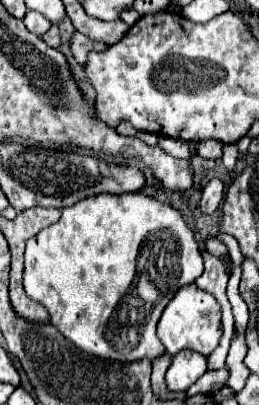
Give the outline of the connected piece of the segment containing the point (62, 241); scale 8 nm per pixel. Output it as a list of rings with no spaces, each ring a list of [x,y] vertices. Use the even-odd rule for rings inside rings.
[[[143,192],[117,196],[97,194],[65,208],[59,222],[27,240],[23,272],[25,292],[33,302],[47,308],[51,324],[79,350],[117,362],[137,362],[141,358],[153,360],[165,354],[165,346],[157,338],[155,326],[173,290],[153,306],[149,318],[145,318],[141,326],[137,326],[133,318],[117,316],[117,342],[109,342],[109,322],[115,316],[121,294],[125,294],[125,290],[133,286],[133,278],[137,278],[141,242],[155,232],[169,232],[167,242],[177,244],[173,248],[173,272],[177,276],[177,286],[173,290],[195,282],[203,272],[203,260],[199,244],[179,210],[171,208],[167,202],[153,200]]]

